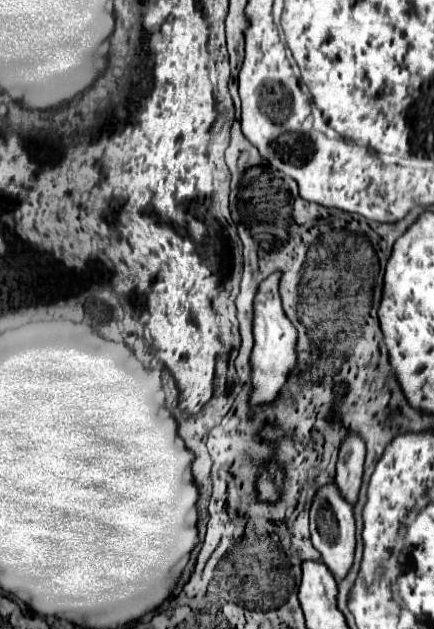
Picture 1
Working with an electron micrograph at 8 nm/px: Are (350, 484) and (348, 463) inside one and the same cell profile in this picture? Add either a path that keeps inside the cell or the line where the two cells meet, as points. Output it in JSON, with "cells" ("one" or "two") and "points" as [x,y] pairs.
{"cells":"one","points":[[352,474]]}

